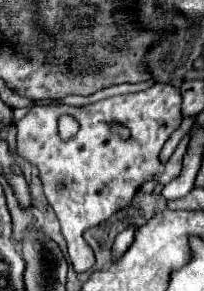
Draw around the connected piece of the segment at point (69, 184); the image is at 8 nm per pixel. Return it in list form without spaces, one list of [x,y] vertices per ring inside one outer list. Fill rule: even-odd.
[[[154,84],[148,90],[112,96],[84,108],[34,106],[20,122],[16,122],[16,152],[40,170],[46,200],[60,220],[62,234],[68,242],[68,256],[78,274],[88,272],[94,266],[92,248],[82,238],[84,230],[108,220],[114,212],[130,204],[134,192],[138,192],[144,182],[156,180],[164,186],[182,172],[182,156],[188,146],[188,136],[180,140],[168,162],[160,162],[160,150],[164,142],[174,130],[180,128],[180,106],[182,96],[178,88],[172,84]],[[62,114],[74,116],[80,122],[80,130],[70,142],[62,142],[58,136],[56,126]],[[108,122],[126,124],[130,128],[130,138],[120,140],[118,136],[108,136]]]

